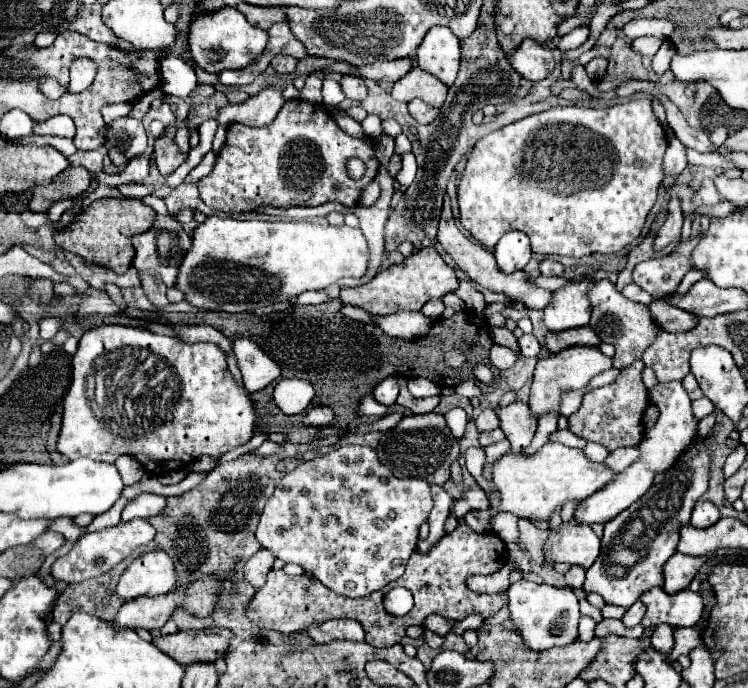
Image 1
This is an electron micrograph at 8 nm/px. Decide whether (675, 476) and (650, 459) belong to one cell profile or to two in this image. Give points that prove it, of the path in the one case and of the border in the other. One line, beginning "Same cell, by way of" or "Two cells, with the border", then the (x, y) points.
Two cells, with the border (663, 473), (672, 467), (677, 456), (685, 448), (688, 448), (689, 442), (697, 434)

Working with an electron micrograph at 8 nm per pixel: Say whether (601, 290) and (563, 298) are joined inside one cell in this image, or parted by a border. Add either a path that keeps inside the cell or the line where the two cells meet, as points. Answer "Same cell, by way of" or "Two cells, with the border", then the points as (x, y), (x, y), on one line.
Two cells, with the border (590, 325), (591, 305), (587, 298), (587, 292), (589, 289), (589, 284), (592, 284), (594, 280)

